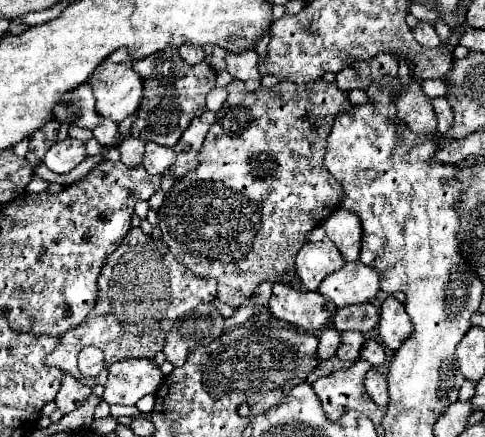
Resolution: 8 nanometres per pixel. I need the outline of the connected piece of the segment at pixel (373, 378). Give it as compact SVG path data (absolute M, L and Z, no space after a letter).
M372 368L366 374L366 390L368 390L368 396L378 406L386 406L388 404L388 384L386 384L386 378L376 368Z

